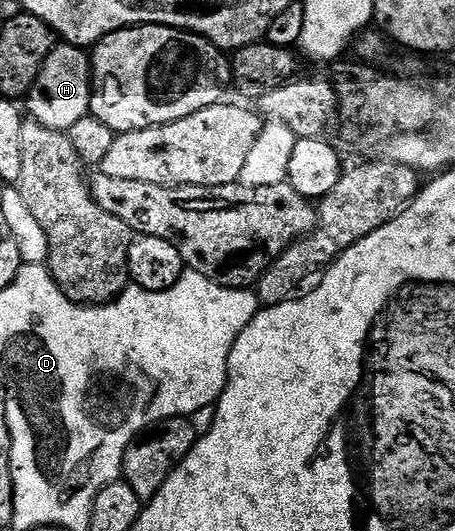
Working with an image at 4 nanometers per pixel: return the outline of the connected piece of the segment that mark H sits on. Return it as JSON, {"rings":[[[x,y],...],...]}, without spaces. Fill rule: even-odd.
{"rings":[[[56,44],[31,85],[31,91],[25,98],[25,109],[30,120],[50,129],[70,131],[77,119],[86,117],[91,112],[90,56],[80,46]]]}

